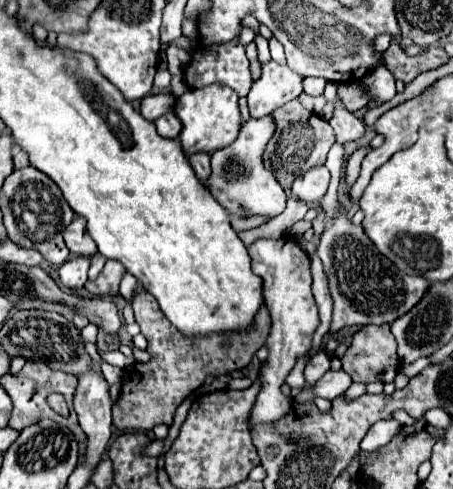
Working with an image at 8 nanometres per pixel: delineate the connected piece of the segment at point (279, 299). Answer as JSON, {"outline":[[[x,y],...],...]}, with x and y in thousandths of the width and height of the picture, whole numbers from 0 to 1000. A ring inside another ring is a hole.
{"outline":[[[565,489],[556,501],[547,501],[547,517],[556,530],[556,554],[578,566],[578,603],[600,648],[600,677],[587,697],[596,726],[574,755],[578,800],[552,849],[552,873],[561,873],[570,865],[600,865],[640,840],[645,816],[623,808],[618,787],[653,746],[653,734],[684,714],[689,685],[706,661],[706,648],[693,620],[693,603],[684,595],[684,530],[649,489]]]}

